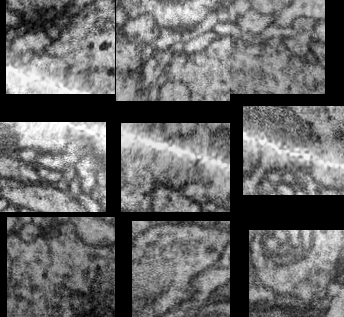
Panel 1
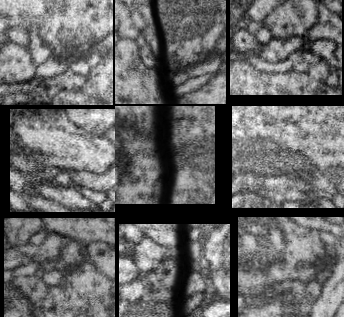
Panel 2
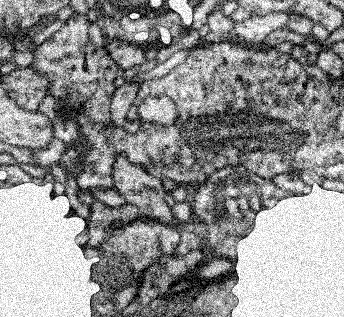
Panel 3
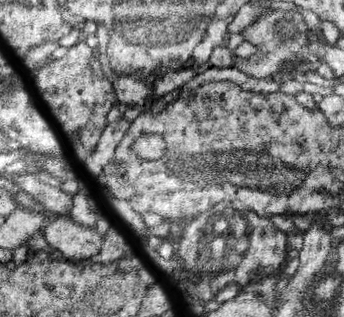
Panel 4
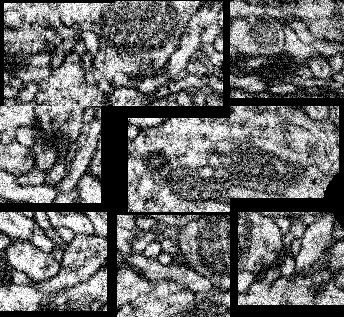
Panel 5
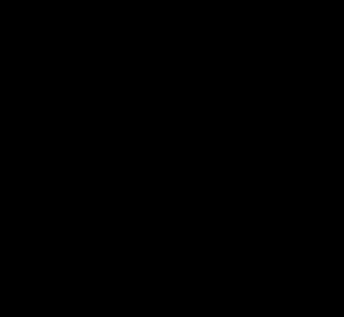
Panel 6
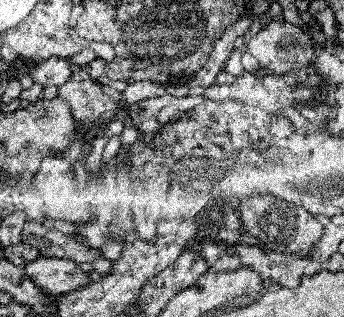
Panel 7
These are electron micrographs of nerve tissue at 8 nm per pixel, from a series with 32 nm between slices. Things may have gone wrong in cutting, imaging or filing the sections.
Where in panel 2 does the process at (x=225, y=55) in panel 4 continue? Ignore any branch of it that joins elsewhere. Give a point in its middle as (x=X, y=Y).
(x=243, y=41)

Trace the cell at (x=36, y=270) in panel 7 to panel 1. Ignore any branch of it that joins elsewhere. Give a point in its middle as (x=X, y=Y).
(x=96, y=233)

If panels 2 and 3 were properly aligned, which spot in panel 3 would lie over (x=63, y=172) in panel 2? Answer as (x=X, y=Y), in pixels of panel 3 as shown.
(x=5, y=149)

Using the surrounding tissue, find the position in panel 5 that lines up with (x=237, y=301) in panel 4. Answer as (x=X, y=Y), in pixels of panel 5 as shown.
(x=250, y=291)

